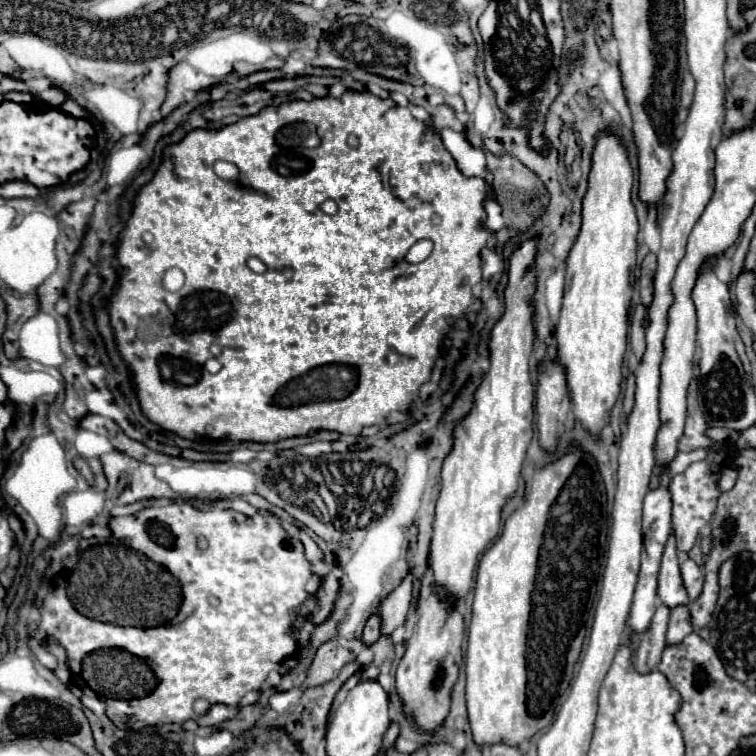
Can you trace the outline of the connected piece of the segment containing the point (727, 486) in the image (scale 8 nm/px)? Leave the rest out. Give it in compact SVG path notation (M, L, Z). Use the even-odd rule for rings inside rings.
M729 466L729 468L723 470L723 474L719 478L719 490L727 492L727 490L731 490L735 486L735 482L737 482L737 468Z

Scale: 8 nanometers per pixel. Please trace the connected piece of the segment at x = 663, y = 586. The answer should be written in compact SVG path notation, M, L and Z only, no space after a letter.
M673 532L665 544L663 562L659 568L659 598L669 608L675 608L679 604L689 604L687 590L683 590L683 580L679 572L679 554L677 554Z

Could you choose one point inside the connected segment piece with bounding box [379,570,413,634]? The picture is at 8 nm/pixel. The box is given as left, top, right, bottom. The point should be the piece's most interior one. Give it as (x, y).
(393, 609)

